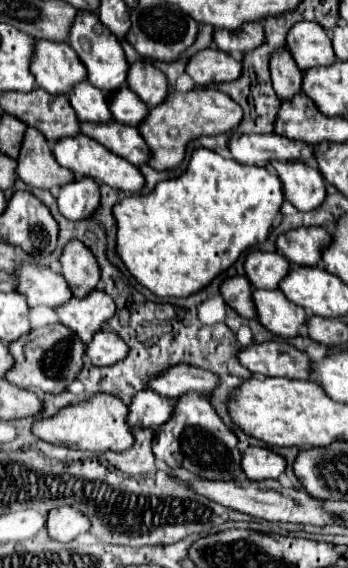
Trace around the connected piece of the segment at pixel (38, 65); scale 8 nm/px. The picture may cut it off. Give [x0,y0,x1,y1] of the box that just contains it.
[30,40,88,94]

